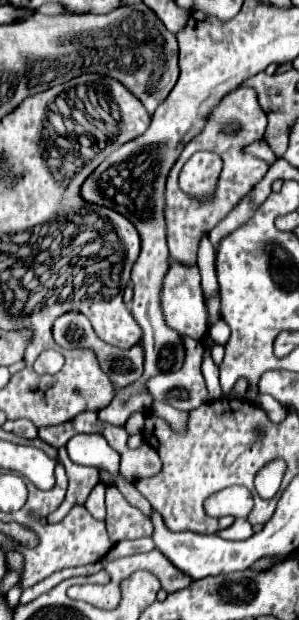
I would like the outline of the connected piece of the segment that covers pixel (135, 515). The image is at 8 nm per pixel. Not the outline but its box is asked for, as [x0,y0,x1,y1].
[106,488,152,544]

